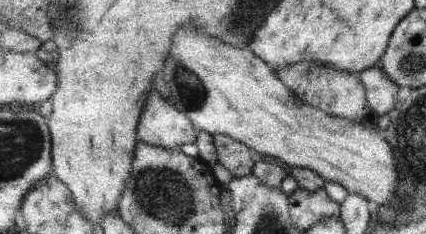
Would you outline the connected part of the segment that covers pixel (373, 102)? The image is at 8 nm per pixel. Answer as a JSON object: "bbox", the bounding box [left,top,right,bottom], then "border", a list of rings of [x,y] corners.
{"bbox":[357,67,403,116],"border":[[[376,67],[359,71],[357,77],[367,91],[368,107],[378,116],[393,115],[403,90]]]}

